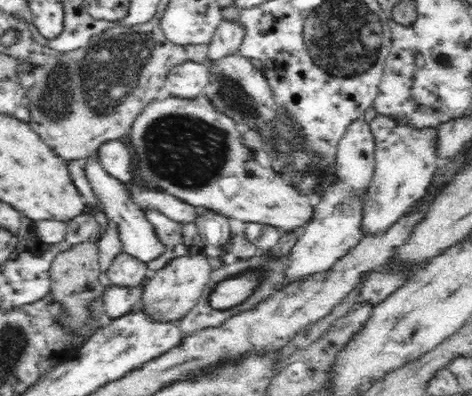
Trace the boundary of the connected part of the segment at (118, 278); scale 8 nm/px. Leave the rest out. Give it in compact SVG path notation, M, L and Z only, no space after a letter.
M122 251L116 255L106 275L116 286L136 286L144 282L150 273L147 263Z

